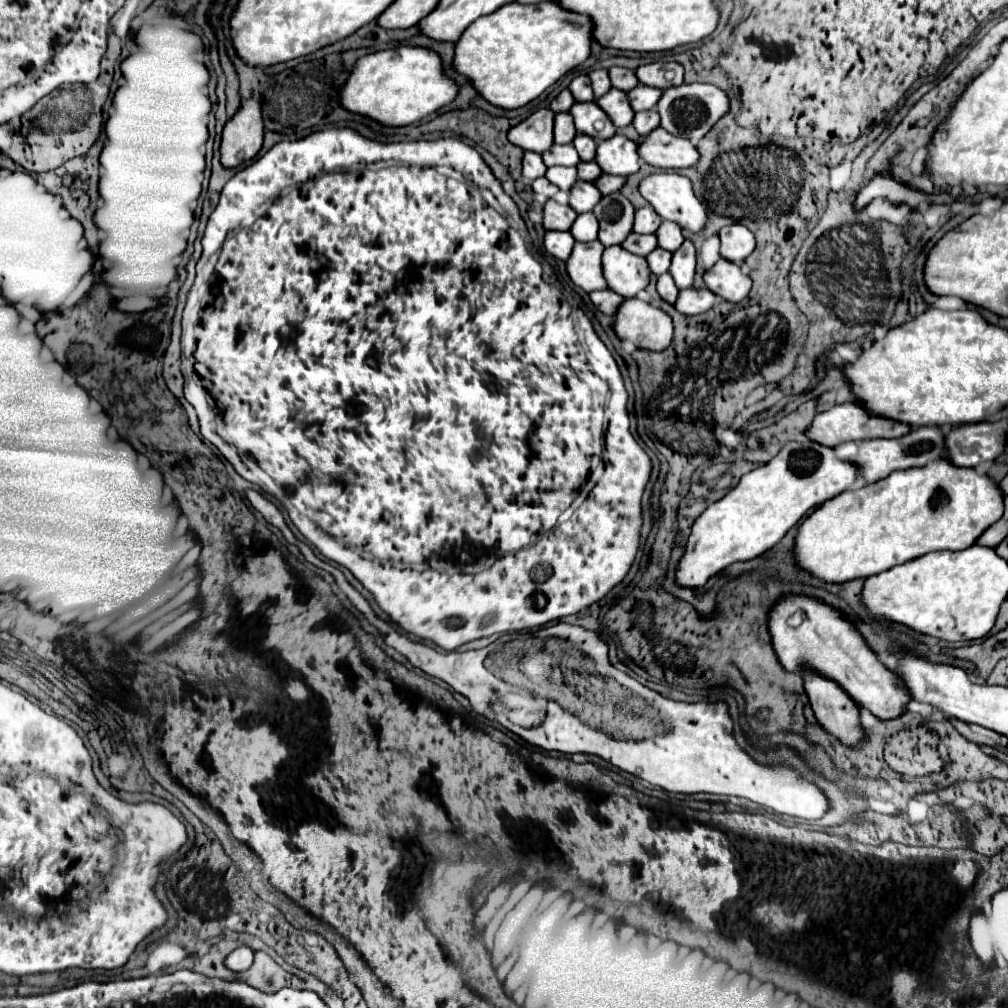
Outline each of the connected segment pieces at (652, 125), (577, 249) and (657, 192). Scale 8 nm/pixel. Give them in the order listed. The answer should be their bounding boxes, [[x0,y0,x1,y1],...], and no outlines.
[[634,109,660,137],[566,241,608,293],[640,173,708,233]]

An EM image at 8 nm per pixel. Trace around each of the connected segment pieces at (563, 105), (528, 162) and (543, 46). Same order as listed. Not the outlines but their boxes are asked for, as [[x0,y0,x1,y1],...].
[[550,89,574,113],[522,151,548,181],[454,1,594,109]]

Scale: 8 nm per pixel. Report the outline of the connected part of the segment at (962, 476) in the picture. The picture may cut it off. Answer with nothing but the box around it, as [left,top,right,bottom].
[796,457,1004,583]

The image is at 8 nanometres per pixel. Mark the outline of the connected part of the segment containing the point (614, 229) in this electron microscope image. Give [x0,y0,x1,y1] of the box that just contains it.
[594,193,634,247]

